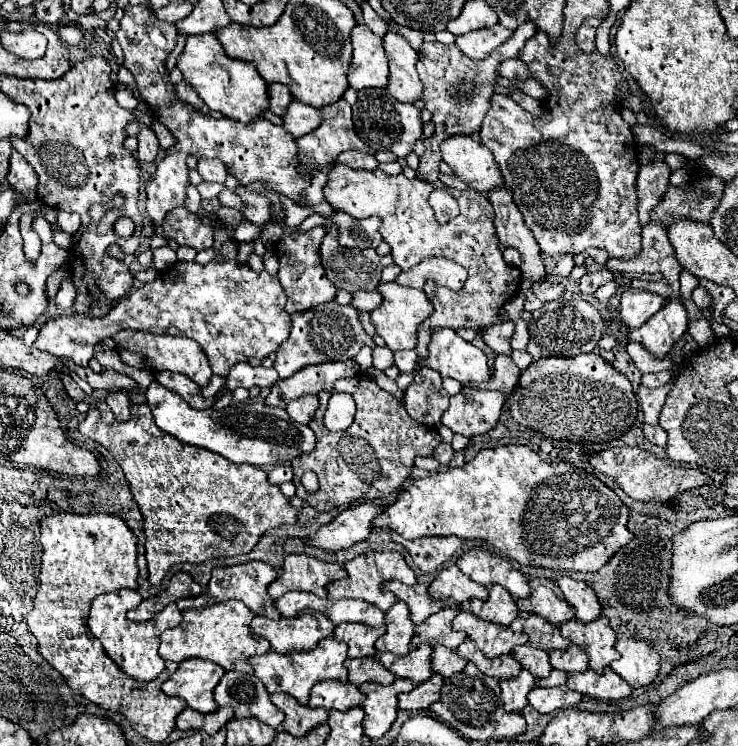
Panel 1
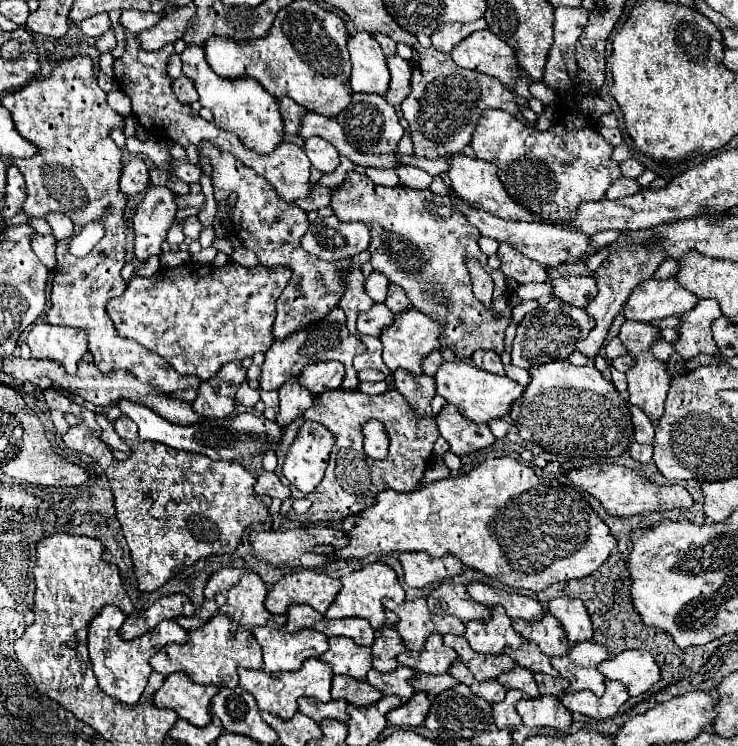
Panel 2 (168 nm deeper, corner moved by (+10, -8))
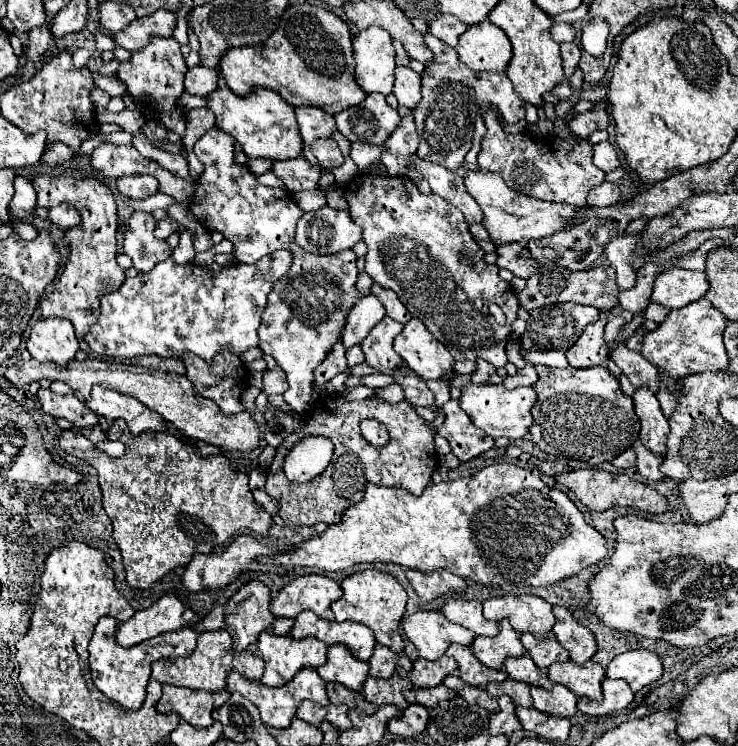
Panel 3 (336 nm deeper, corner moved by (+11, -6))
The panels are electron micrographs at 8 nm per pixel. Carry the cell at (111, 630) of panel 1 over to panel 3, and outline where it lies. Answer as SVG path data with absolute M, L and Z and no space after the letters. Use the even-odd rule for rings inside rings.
M112 616L100 618L100 622L94 628L94 636L90 640L88 652L90 652L90 670L92 670L92 682L94 686L104 692L112 702L120 704L128 710L138 710L146 698L146 684L150 680L150 664L154 660L166 658L166 656L186 656L192 654L196 648L198 632L184 628L176 630L172 634L160 634L156 638L150 638L148 642L140 642L140 646L124 648L114 638L116 620Z

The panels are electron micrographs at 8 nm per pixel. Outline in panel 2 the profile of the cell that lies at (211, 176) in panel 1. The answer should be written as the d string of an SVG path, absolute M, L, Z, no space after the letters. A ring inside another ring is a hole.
M175 158L171 160L171 172L187 184L199 182L199 176L201 176L201 170L197 166L189 164L187 160L175 160Z

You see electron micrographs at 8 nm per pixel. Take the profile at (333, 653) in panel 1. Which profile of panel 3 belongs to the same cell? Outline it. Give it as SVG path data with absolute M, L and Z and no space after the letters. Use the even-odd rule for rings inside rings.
M232 670L228 674L228 690L230 692L240 692L244 698L248 698L260 710L262 722L266 726L274 726L274 728L290 726L300 702L306 700L306 698L318 702L320 706L330 704L328 696L326 696L326 684L322 682L322 678L320 678L320 674L316 670L300 670L300 674L296 674L296 678L292 678L292 682L288 682L288 686L282 686L282 688L268 688L260 680L250 680L244 674Z

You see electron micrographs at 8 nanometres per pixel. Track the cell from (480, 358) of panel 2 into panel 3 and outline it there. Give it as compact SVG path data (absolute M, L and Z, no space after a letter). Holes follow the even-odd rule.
M476 362L476 372L472 372L472 382L474 384L482 384L482 382L490 382L490 384L500 384L502 376L496 374L496 368L490 362Z

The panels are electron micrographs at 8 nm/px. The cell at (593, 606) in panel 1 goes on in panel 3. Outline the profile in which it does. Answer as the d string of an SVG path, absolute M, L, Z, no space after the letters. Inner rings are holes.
M554 606L556 624L552 628L556 640L570 652L576 664L584 664L596 654L594 634L574 618L574 610L568 606Z

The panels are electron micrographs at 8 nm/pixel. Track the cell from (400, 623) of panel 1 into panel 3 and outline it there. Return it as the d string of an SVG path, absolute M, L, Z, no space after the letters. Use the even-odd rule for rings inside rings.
M376 644L374 654L370 658L370 676L374 676L374 678L390 678L396 672L398 664L402 662L402 656L404 654L396 654L390 648L386 648L382 644Z

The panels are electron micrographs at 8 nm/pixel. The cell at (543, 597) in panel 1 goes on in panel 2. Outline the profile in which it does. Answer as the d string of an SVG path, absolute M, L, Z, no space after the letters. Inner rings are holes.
M549 612L537 624L525 624L525 620L515 620L513 628L525 640L535 642L539 646L539 650L545 652L545 656L549 656L549 658L565 656L569 650L569 642L565 640L565 632L563 632L561 624L557 624L557 618L549 616Z

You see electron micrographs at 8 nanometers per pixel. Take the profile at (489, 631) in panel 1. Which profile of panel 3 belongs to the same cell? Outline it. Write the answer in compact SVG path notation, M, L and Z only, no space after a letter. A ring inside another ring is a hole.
M452 644L446 650L446 656L454 656L458 666L460 666L460 678L466 684L472 686L486 686L488 682L496 680L496 682L504 682L508 678L508 674L500 672L500 670L488 670L488 666L484 666L468 646L460 646L460 644Z

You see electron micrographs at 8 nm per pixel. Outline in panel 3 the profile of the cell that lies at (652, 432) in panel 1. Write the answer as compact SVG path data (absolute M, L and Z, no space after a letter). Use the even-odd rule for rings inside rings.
M628 448L628 450L622 452L620 456L616 456L616 458L612 460L612 464L618 466L618 468L632 468L632 466L636 466L636 450L634 450L634 448Z

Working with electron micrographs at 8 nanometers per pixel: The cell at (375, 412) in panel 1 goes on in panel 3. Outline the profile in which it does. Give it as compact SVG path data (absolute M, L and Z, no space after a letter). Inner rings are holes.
M322 394L316 400L314 412L306 416L304 424L296 432L288 434L284 442L276 448L274 462L268 468L266 492L280 502L278 514L286 522L286 526L296 526L296 524L314 526L318 522L336 524L340 522L345 510L364 498L364 492L370 482L378 486L404 488L410 494L420 496L428 486L430 476L438 464L438 460L434 460L438 458L434 448L434 436L436 436L436 430L428 426L428 422L422 416L416 414L414 406L408 400L402 400L398 404L390 404L382 398L344 402L340 394ZM368 416L380 420L388 428L390 442L384 448L374 448L362 438L358 424L362 418L368 418ZM306 434L328 436L334 442L334 460L328 466L328 470L324 470L324 474L318 476L316 480L296 484L284 476L282 460L288 448Z

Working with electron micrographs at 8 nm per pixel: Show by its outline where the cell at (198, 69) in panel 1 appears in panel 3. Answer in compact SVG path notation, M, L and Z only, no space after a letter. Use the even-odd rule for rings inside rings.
M224 86L208 94L206 102L206 108L216 116L216 126L238 140L248 158L288 160L302 156L302 138L296 128L294 108L286 104L274 90L258 86L248 96L236 96L228 86Z

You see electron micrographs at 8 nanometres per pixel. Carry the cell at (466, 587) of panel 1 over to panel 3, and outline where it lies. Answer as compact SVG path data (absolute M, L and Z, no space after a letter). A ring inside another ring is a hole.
M452 596L444 602L442 614L450 622L464 626L478 636L496 636L498 634L498 622L484 618L482 602L478 602L478 600L464 600L462 596Z

